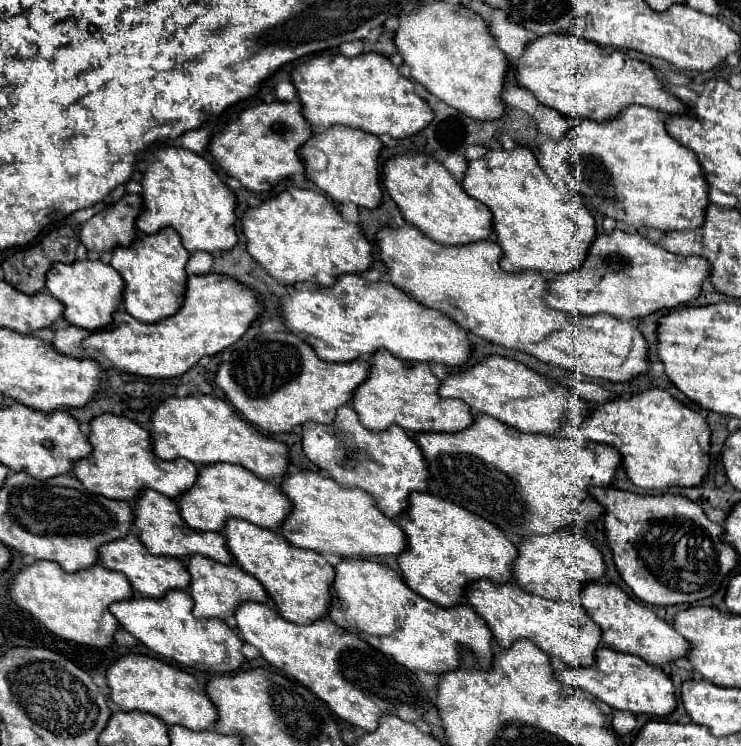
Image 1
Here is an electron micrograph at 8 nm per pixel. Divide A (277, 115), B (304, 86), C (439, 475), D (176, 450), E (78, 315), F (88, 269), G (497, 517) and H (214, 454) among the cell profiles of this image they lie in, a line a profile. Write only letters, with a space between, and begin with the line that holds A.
A
B
C G
D H
E F

